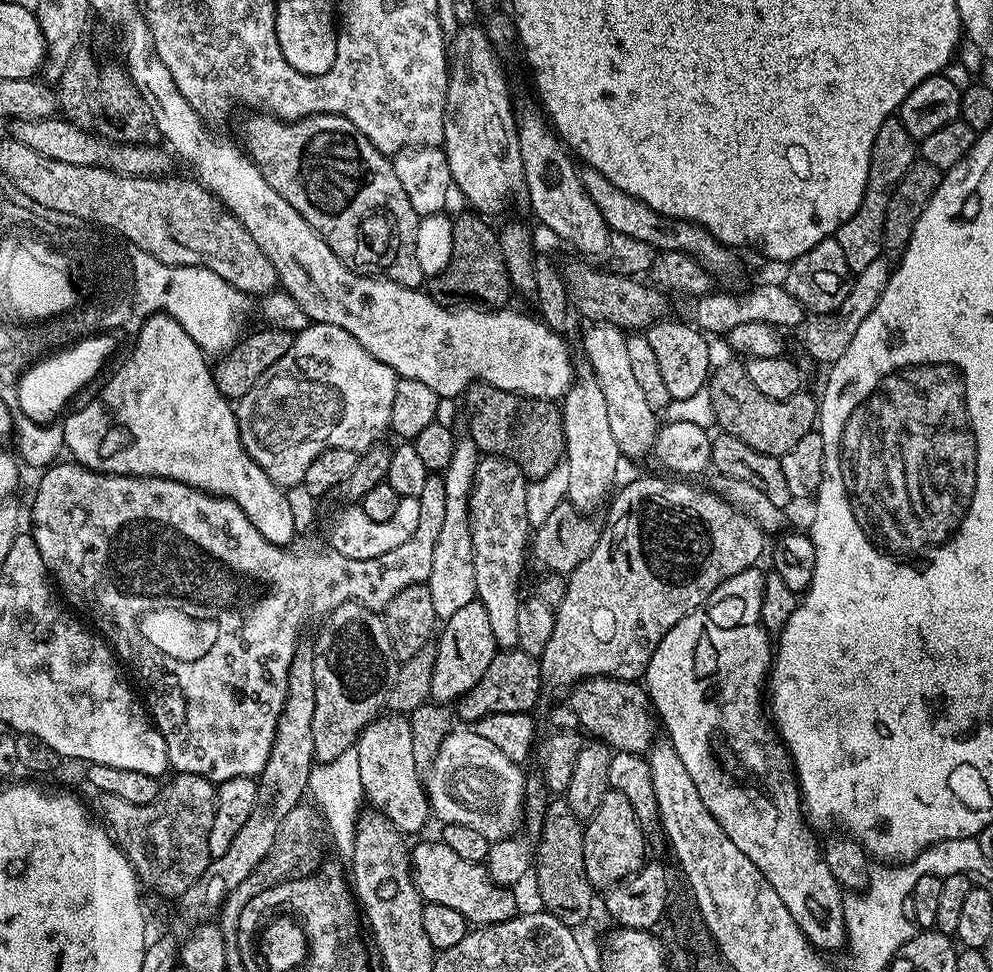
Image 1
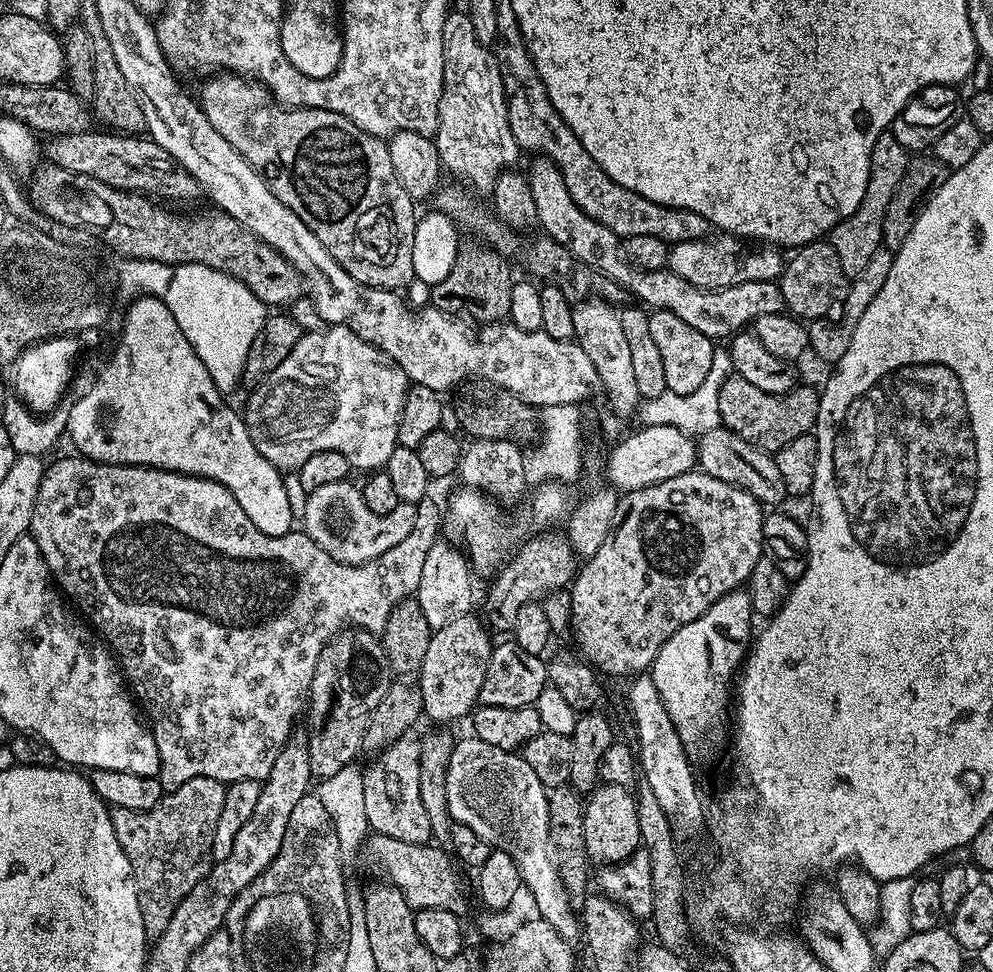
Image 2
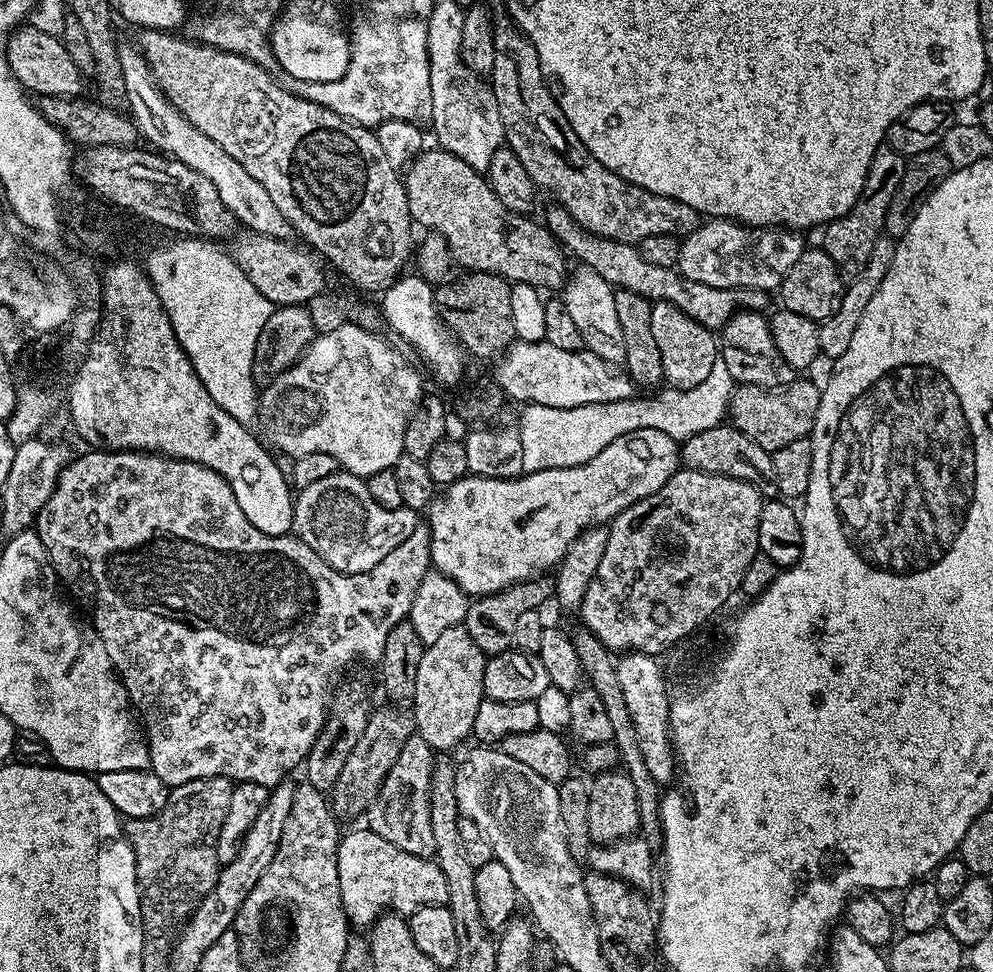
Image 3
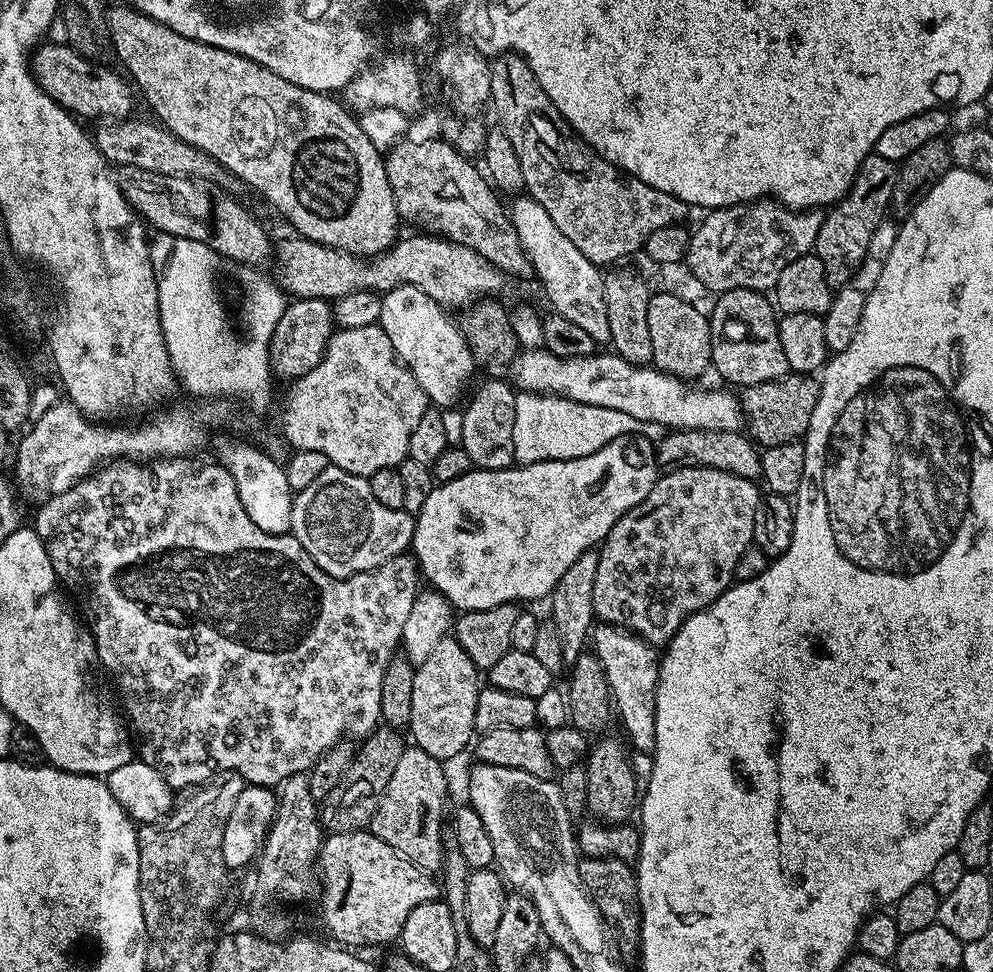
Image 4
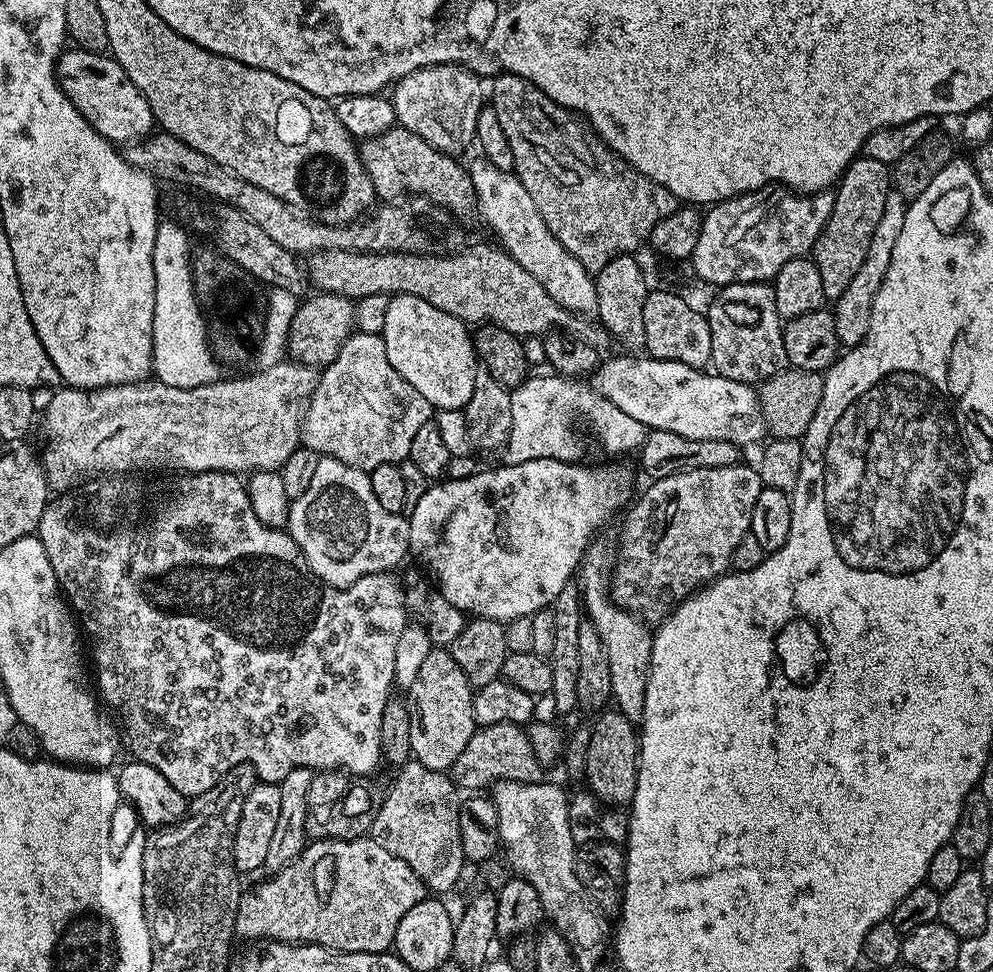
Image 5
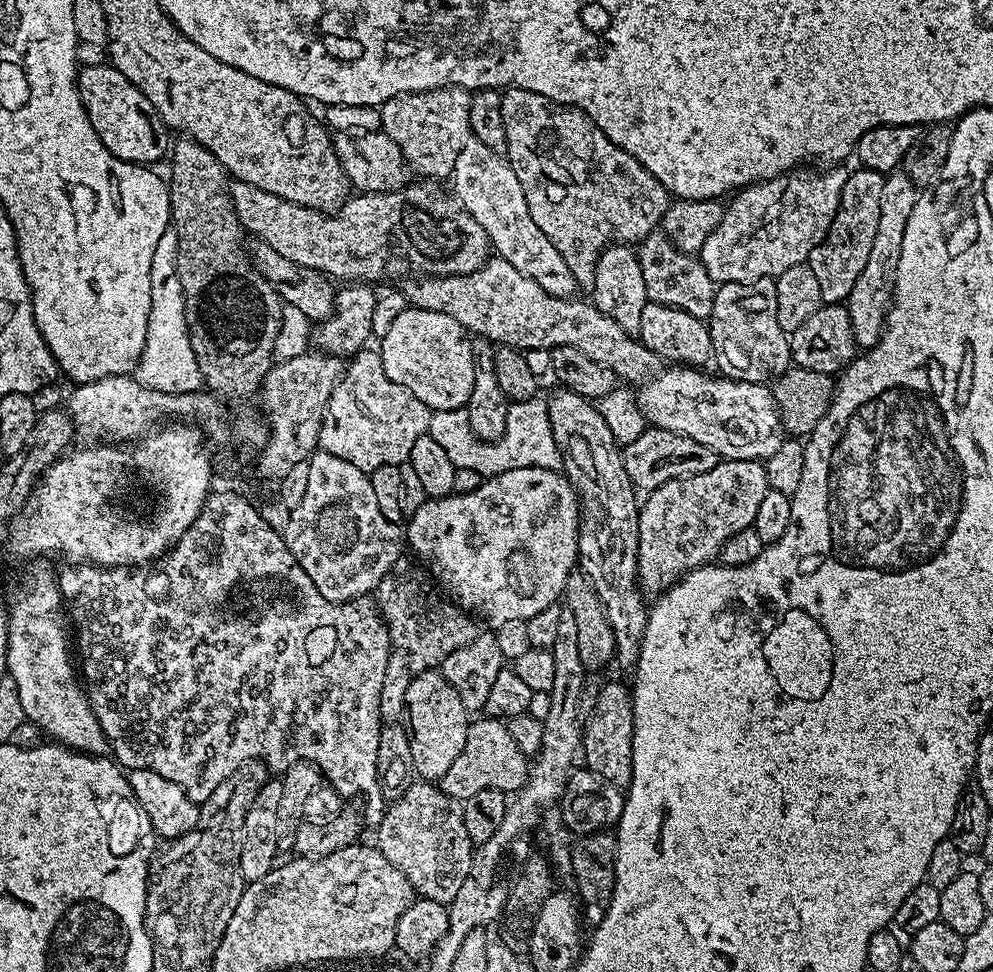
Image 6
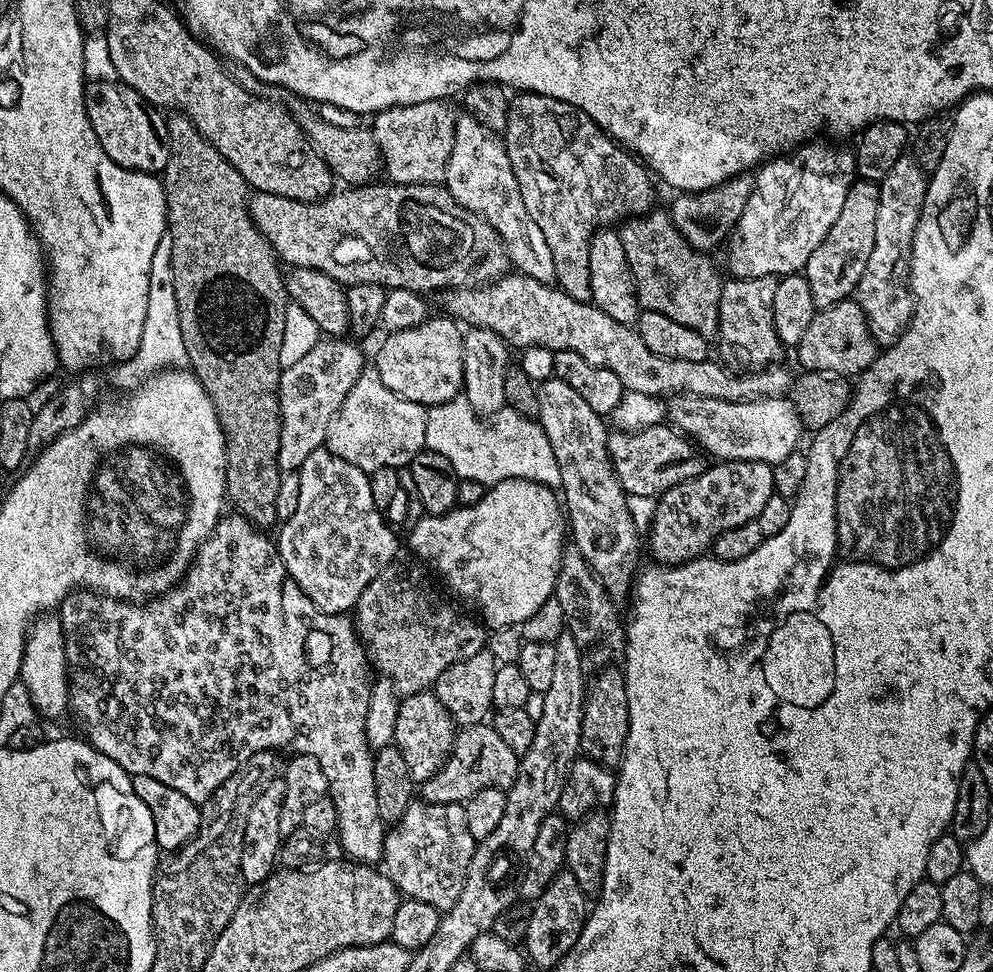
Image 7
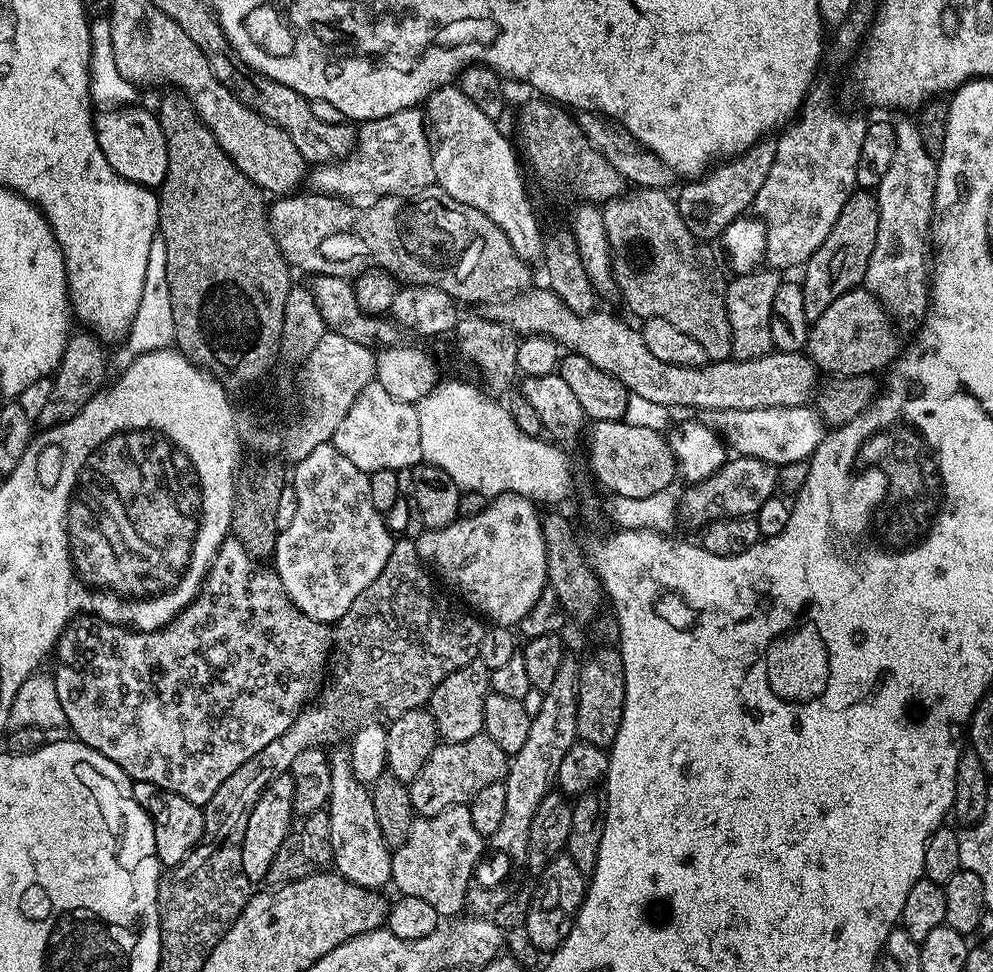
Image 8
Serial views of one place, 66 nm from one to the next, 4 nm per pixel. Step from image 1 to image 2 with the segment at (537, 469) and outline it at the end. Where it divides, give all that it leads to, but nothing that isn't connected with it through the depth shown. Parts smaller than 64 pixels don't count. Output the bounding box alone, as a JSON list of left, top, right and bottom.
[450,378,538,441]

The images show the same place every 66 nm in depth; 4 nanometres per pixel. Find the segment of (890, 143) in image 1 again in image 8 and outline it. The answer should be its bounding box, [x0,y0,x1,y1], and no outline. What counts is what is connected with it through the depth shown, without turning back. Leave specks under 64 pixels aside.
[802,190,878,322]

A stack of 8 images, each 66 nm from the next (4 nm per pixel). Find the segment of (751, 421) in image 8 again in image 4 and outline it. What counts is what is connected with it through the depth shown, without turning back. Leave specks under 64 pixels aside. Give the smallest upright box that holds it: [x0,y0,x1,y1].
[510,348,745,432]

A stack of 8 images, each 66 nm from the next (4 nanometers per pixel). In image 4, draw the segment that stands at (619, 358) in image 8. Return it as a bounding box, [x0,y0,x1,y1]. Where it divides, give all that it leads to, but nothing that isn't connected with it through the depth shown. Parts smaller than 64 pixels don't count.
[274,234,506,310]

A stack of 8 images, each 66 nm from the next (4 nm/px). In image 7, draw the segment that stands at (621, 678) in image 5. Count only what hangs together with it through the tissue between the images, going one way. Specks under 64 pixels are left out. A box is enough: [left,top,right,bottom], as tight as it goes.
[535,378,642,602]

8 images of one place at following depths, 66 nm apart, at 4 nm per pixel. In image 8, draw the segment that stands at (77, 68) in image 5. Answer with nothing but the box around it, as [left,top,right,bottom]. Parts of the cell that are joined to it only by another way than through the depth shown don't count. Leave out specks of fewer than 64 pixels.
[95,106,168,190]

